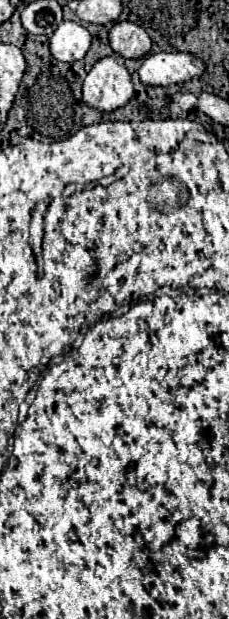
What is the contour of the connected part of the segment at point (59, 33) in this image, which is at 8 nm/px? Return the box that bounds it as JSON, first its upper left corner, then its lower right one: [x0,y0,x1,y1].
[50,21,92,61]

